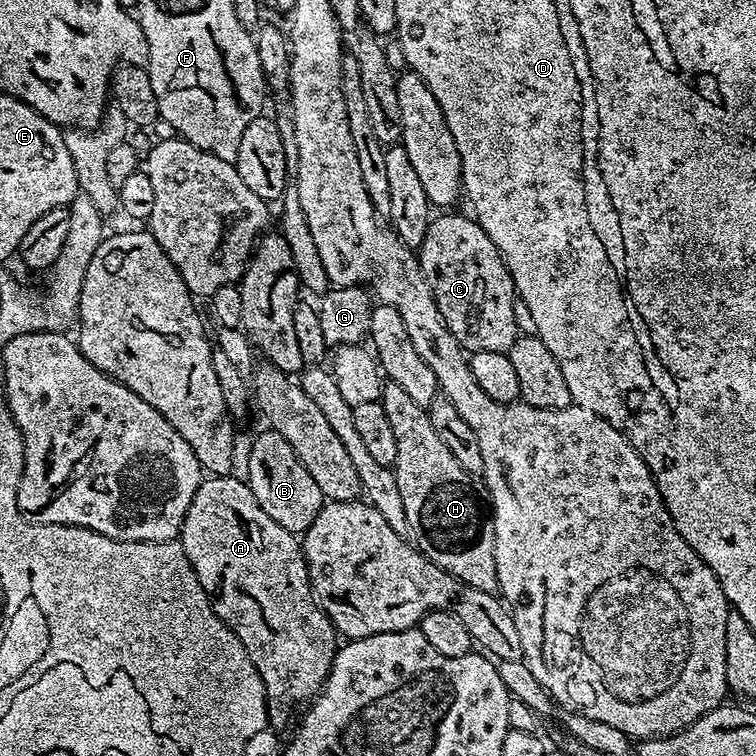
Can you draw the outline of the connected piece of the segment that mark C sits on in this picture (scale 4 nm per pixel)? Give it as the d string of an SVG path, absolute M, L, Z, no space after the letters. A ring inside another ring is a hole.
M440 214L432 218L426 230L425 240L418 249L420 269L430 282L430 290L434 294L434 302L460 347L469 353L481 352L482 350L494 350L506 352L510 346L514 346L518 335L516 329L516 308L518 312L518 297L516 287L512 285L512 275L508 273L508 267L500 257L498 246L490 242L486 230L477 224L471 215L448 216L452 214Z

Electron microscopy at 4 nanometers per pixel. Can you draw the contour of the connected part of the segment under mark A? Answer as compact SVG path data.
M209 475L201 479L186 510L186 518L180 527L178 547L186 554L190 566L194 566L194 574L198 574L202 590L206 590L212 601L214 614L222 618L238 642L246 646L246 654L250 654L250 662L254 662L262 678L269 701L284 707L269 707L271 727L286 727L292 716L288 708L311 701L323 688L338 647L337 630L312 594L308 564L304 560L304 549L297 533L286 530L286 526L278 526L278 522L274 522L274 518L270 518L270 514L258 506L258 498L254 498L247 483L236 481L230 475Z

